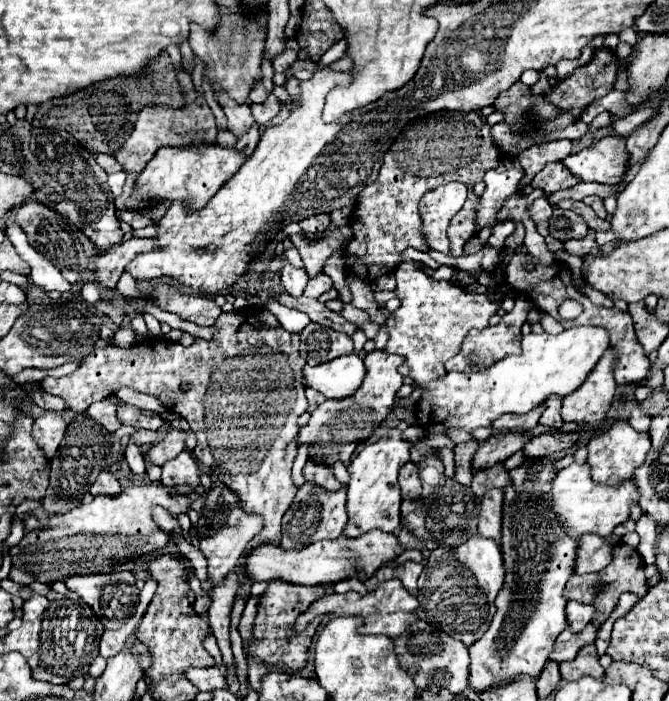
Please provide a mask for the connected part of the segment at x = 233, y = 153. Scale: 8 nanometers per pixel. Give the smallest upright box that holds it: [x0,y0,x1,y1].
[127,139,247,209]

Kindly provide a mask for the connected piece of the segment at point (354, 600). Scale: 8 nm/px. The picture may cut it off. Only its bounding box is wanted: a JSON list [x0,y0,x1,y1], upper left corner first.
[295,579,419,637]

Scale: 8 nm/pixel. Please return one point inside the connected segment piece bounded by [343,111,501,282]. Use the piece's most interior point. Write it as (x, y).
(392, 201)

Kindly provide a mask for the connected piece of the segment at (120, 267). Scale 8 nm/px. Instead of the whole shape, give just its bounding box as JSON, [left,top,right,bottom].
[95,237,157,289]

